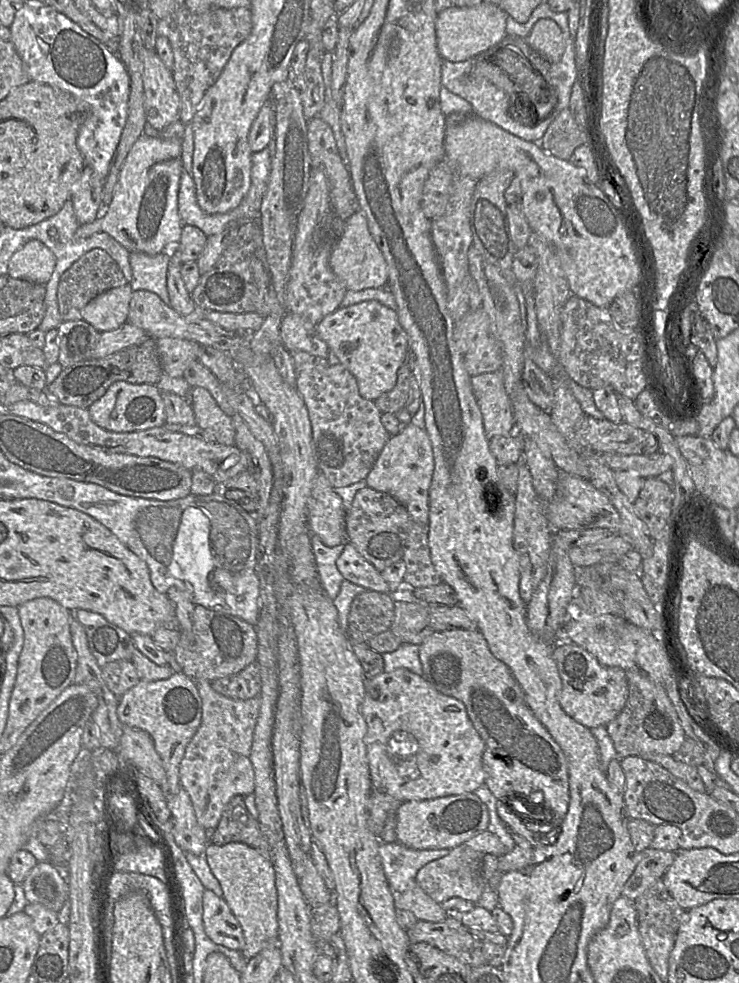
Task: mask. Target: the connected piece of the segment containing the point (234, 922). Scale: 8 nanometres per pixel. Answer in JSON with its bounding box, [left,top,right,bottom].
[203,890,244,950]

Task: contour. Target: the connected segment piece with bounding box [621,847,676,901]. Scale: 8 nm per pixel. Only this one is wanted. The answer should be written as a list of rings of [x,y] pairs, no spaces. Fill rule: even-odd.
[[[651,847],[641,851],[641,859],[626,881],[621,896],[635,901],[652,884],[663,877],[667,869],[672,865],[675,853]]]

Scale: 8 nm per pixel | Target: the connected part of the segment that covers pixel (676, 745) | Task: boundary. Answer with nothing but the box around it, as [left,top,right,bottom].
[608,670,687,760]

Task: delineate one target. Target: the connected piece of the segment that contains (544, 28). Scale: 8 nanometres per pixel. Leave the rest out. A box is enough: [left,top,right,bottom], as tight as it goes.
[525,19,565,62]

